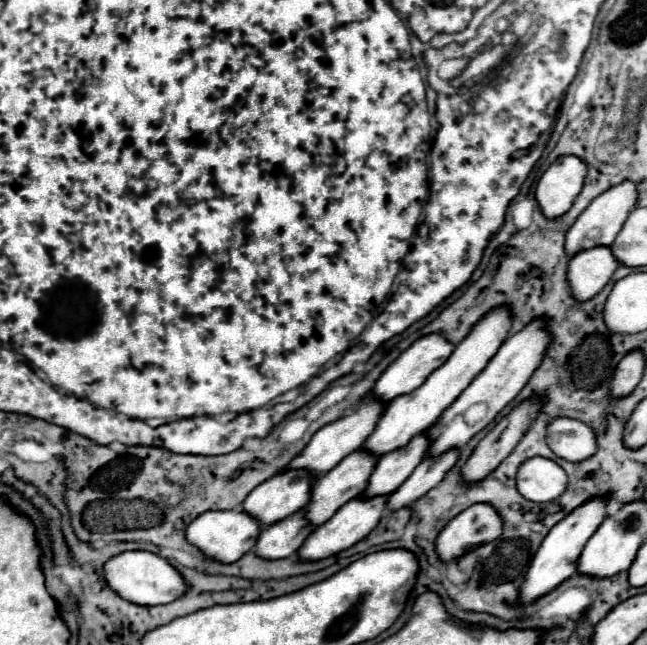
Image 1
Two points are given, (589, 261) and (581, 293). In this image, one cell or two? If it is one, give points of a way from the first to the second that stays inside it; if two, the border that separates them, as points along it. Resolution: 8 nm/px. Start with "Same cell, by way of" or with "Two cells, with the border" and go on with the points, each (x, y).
Same cell, by way of (583, 277)

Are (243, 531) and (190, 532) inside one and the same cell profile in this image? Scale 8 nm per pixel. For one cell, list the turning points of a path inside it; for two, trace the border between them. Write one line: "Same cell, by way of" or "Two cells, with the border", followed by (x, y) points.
Same cell, by way of (242, 532)

